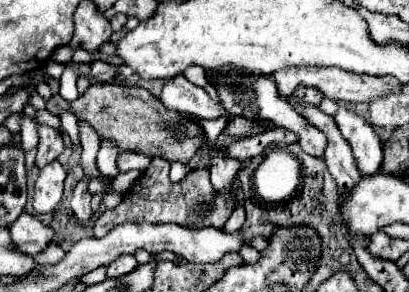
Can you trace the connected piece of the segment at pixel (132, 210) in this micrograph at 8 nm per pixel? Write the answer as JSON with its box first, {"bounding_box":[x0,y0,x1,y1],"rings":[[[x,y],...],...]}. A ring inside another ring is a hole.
{"bounding_box":[106,157,238,227],"rings":[[[154,157],[150,167],[142,173],[142,177],[132,185],[132,189],[128,191],[130,195],[124,195],[122,203],[108,211],[106,215],[106,225],[120,225],[126,221],[150,221],[150,223],[176,223],[182,227],[224,227],[228,217],[232,215],[234,207],[236,207],[236,197],[238,197],[238,185],[236,179],[230,187],[230,195],[214,191],[210,177],[208,177],[208,169],[206,167],[198,167],[194,171],[190,171],[180,183],[172,183],[168,177],[170,171],[170,163],[162,157]],[[206,203],[206,211],[198,211],[198,205]]]}

